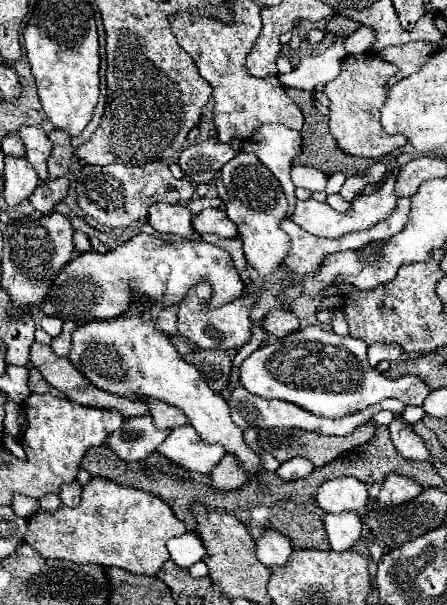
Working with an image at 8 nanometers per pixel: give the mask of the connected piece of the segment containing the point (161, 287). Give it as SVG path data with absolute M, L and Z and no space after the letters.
M138 234L110 252L84 252L70 260L54 284L48 296L36 308L44 316L56 316L60 320L92 322L92 320L112 320L128 310L134 296L144 296L150 302L160 300L160 304L178 304L190 286L208 280L214 286L214 296L210 300L212 308L234 300L244 292L244 282L232 266L230 256L206 242L164 242L160 238Z

